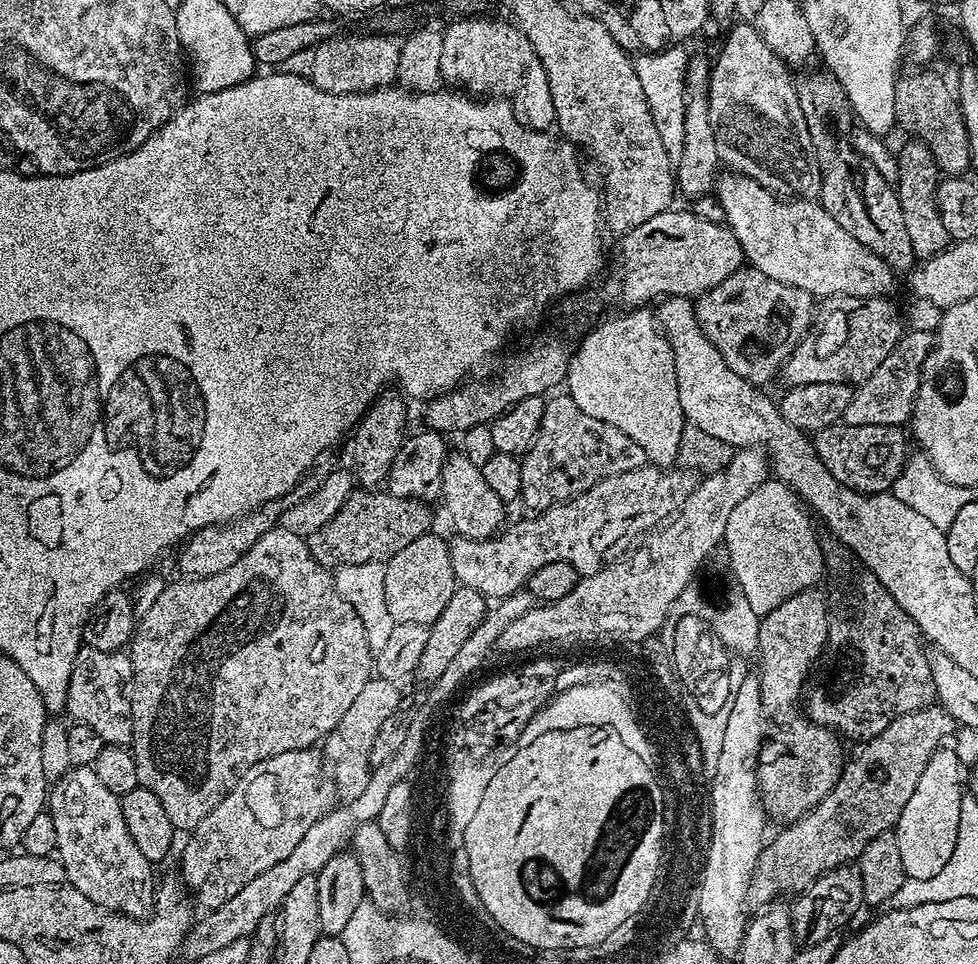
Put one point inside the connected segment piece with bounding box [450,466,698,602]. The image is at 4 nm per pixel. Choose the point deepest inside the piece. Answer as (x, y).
(608, 519)

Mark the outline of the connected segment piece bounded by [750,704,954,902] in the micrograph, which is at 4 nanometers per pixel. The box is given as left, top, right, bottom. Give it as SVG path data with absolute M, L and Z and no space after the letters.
M932 704L894 718L882 734L863 741L857 747L860 749L847 757L838 782L823 802L802 818L781 827L784 829L765 843L750 880L751 895L756 895L760 902L768 902L779 897L776 896L779 892L799 894L819 876L843 864L859 861L862 850L866 850L878 834L895 829L906 801L914 794L914 786L918 786L918 778L922 778L922 770L926 770L926 762L930 762L930 754L953 732L951 714L940 705Z

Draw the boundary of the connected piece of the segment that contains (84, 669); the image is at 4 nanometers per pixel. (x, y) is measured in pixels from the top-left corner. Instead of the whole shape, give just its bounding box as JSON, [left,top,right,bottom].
[64,646,132,745]

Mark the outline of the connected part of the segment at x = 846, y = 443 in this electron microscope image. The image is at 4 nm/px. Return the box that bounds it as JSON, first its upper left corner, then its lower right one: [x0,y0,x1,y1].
[814,423,910,494]

